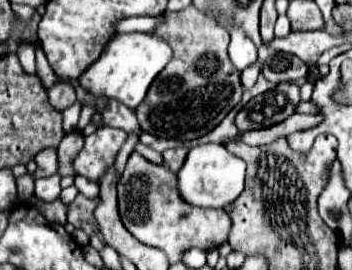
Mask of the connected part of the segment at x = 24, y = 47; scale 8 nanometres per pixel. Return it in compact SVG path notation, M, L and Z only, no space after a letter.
M17 41L17 57L19 57L19 63L21 67L35 75L35 49L29 41Z

